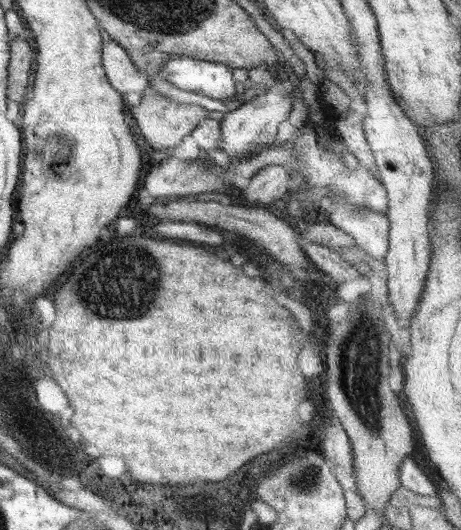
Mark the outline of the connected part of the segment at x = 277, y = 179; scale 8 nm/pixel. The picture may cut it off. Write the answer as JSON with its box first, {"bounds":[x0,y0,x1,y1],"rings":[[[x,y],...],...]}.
{"bounds":[241,167,291,207],"rings":[[[266,167],[250,178],[251,182],[241,190],[241,197],[267,207],[287,194],[291,179],[288,167]]]}

